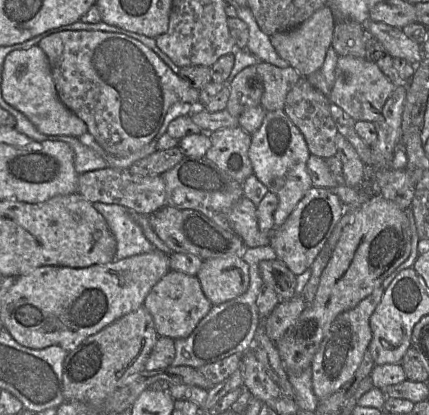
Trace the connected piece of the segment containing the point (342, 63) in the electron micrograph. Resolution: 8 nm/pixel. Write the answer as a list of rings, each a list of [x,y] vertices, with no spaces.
[[[339,56],[335,68],[335,81],[328,99],[355,121],[376,122],[396,86],[397,83],[390,81],[373,61],[367,58]]]

